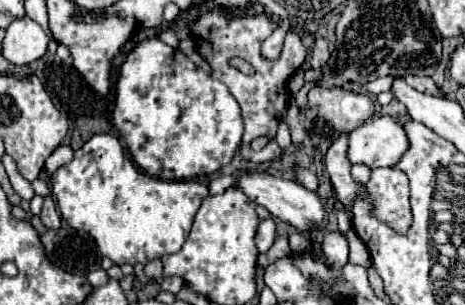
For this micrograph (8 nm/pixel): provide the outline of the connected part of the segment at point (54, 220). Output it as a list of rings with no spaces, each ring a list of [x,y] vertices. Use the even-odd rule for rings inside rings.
[[[51,196],[45,198],[45,204],[43,204],[43,210],[41,210],[41,222],[47,226],[47,228],[59,228],[61,226],[61,216],[55,208],[55,202]]]

